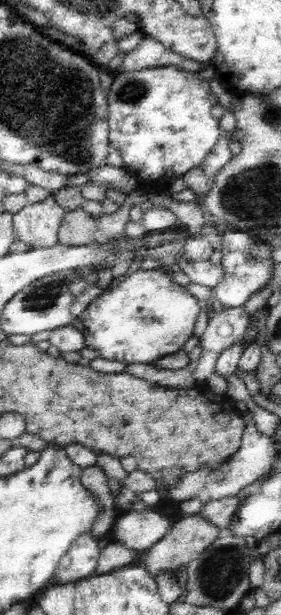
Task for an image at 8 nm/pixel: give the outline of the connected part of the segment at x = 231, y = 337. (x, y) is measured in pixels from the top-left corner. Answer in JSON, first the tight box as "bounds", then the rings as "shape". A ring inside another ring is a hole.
{"bounds":[201,305,251,354],"shape":[[[244,305],[239,307],[225,308],[221,312],[214,312],[201,340],[202,348],[220,354],[244,334],[245,327],[251,315]]]}

